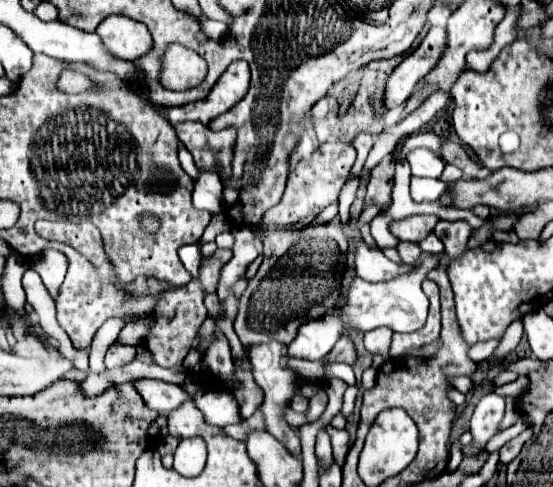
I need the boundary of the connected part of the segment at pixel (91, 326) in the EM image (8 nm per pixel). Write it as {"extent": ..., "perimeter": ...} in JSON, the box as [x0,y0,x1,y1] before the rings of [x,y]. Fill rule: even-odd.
{"extent":[55,251,156,349],"perimeter":[[[64,251],[64,255],[68,257],[70,265],[55,301],[56,319],[58,319],[58,325],[68,333],[76,349],[88,349],[92,343],[92,337],[108,317],[122,317],[124,321],[134,321],[154,309],[154,303],[156,303],[154,297],[126,299],[112,283],[106,285],[101,282],[94,271],[94,265],[88,259],[84,259],[76,251]]]}

